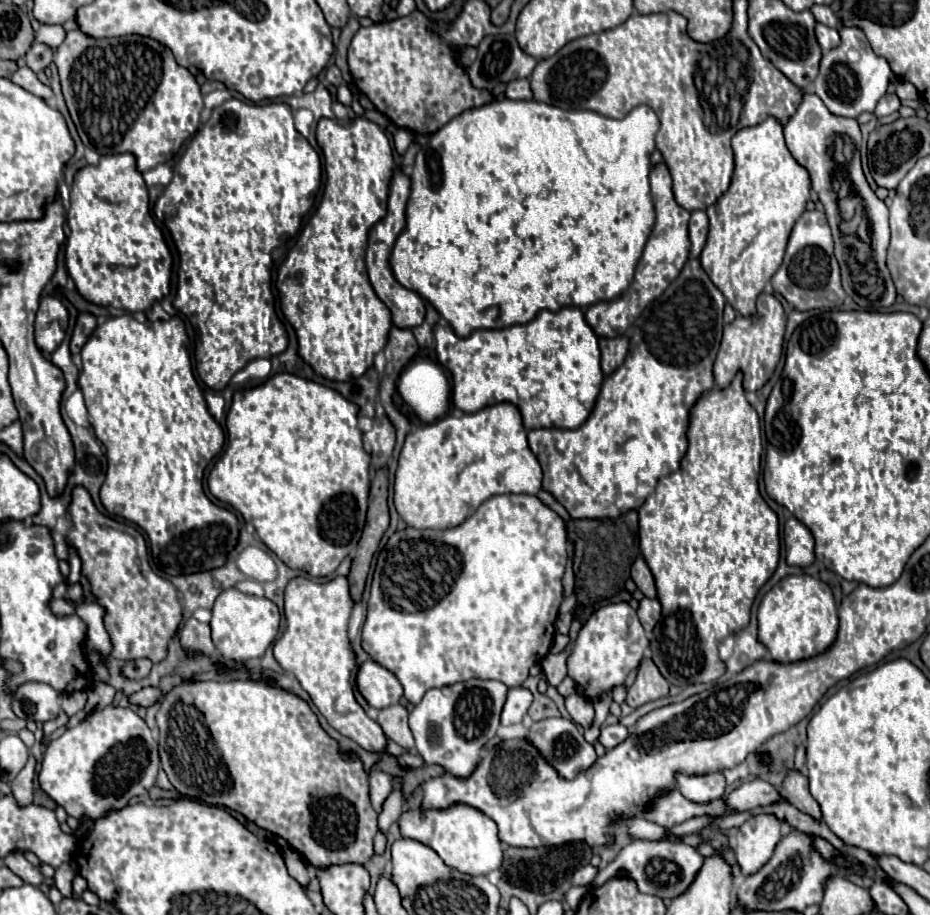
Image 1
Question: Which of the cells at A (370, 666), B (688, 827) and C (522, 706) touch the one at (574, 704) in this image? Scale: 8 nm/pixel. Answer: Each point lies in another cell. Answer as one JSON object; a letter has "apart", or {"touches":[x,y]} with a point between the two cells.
{"A":"apart","B":"apart","C":"apart"}

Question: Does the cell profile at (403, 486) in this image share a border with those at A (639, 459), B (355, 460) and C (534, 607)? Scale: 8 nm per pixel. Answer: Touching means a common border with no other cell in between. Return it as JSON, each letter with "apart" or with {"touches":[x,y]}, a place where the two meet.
{"A":{"touches":[535,458]},"B":"apart","C":{"touches":[471,513]}}

